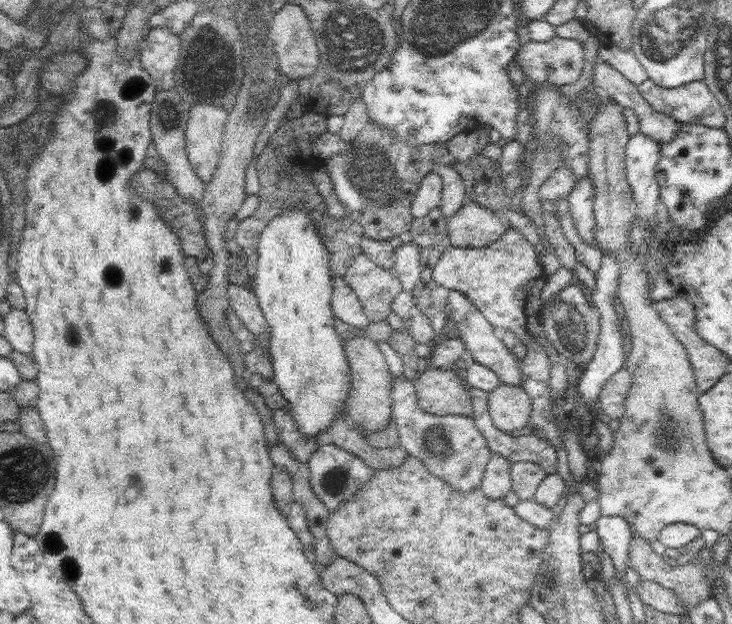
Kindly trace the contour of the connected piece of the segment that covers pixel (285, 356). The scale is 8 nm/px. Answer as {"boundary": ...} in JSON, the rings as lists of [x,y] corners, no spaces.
{"boundary":[[[291,208],[279,212],[265,230],[259,234],[257,244],[257,272],[249,288],[255,292],[259,300],[259,308],[269,326],[269,356],[273,364],[273,382],[277,384],[281,396],[287,400],[287,408],[291,410],[293,422],[299,432],[309,438],[319,438],[331,424],[345,414],[345,404],[351,388],[351,368],[345,356],[343,340],[333,330],[333,280],[329,278],[329,252],[317,236],[313,220],[307,216],[303,208]]]}

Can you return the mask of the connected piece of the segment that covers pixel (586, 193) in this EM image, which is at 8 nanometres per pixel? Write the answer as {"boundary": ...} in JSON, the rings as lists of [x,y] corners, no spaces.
{"boundary":[[[583,176],[583,180],[573,186],[573,190],[567,198],[567,204],[569,204],[569,216],[575,222],[577,234],[583,238],[585,244],[599,248],[597,242],[593,240],[593,228],[595,228],[593,186],[591,186],[591,180],[587,176]]]}

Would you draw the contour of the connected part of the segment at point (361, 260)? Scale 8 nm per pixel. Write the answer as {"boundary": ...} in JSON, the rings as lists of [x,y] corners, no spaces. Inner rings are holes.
{"boundary":[[[361,252],[349,262],[343,280],[357,294],[369,324],[385,322],[391,312],[391,302],[397,294],[401,294],[401,280],[393,274],[393,270],[375,266]]]}

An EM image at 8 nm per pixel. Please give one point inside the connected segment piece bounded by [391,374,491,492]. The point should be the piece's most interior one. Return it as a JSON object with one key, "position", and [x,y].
{"position":[450,447]}

